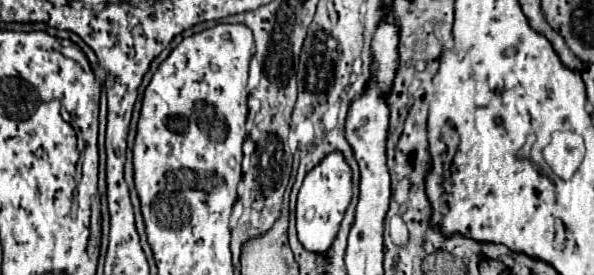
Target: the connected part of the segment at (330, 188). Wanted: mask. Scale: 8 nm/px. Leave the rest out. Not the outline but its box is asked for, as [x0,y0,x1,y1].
[297,152,351,252]

